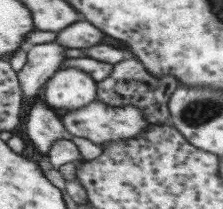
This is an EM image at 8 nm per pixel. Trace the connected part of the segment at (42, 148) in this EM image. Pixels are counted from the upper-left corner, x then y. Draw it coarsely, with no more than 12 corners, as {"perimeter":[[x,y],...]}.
{"perimeter":[[42,98],[30,102],[25,128],[41,153],[74,139],[60,113]]}

